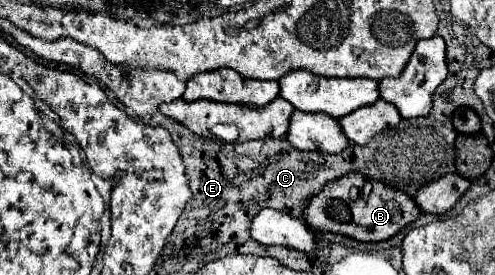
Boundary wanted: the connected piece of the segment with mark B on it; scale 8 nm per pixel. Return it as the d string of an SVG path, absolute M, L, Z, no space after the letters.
M352 171L344 177L338 177L326 183L326 187L318 195L310 197L304 205L306 225L312 231L340 233L358 241L384 241L384 239L394 237L402 227L410 225L420 215L420 209L414 203L414 199L410 199L406 193L394 187L388 187L380 181L372 181L372 193L368 195L368 199L364 199L362 193L356 199L352 199L352 193L350 193L352 187L358 187L362 191L364 181L366 181L364 175L356 175Z

